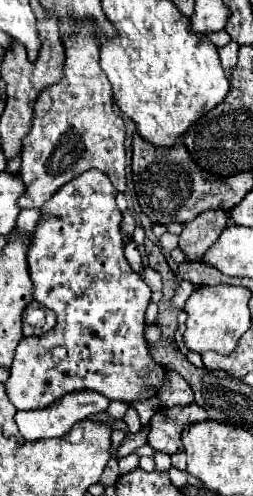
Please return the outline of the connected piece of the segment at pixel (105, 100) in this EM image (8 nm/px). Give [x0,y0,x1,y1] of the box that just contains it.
[17,33,125,209]

